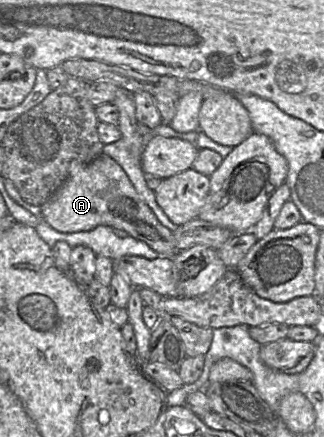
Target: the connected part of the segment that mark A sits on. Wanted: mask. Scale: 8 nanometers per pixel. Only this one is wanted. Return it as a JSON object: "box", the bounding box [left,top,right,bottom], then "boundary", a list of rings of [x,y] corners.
{"box":[40,154,179,257],"boundary":[[[101,154],[90,163],[73,160],[68,177],[54,195],[41,206],[40,219],[62,233],[90,231],[97,226],[109,226],[126,231],[129,236],[145,242],[159,257],[173,257],[179,251],[173,232],[164,227],[152,210],[137,194],[121,166],[111,157]]]}

